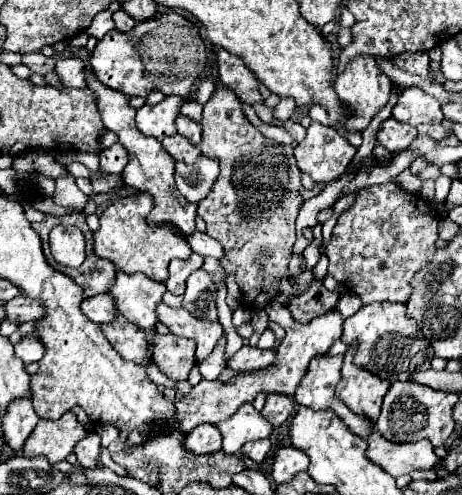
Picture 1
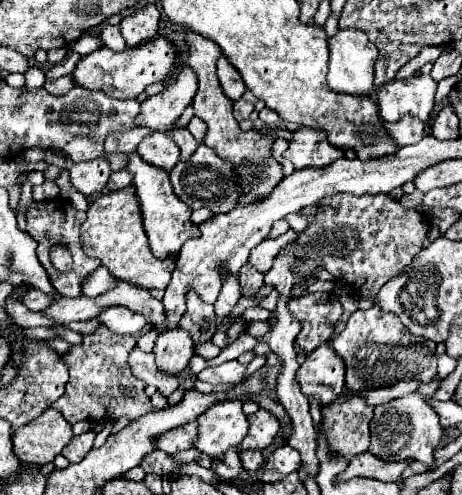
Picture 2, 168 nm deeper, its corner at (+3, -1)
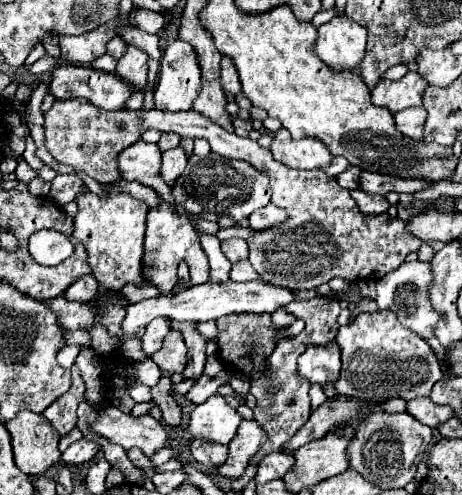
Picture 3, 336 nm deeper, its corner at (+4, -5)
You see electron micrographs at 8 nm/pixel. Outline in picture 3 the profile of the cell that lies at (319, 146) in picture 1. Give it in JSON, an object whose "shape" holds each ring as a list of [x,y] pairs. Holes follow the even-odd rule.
{"shape":[[[284,129],[274,135],[270,151],[276,161],[294,169],[322,169],[332,161],[330,151],[320,143],[320,139],[294,141]]]}

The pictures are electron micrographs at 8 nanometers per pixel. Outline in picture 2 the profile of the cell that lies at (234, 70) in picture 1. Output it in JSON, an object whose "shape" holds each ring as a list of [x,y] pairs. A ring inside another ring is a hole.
{"shape":[[[221,57],[217,61],[217,75],[219,75],[219,83],[223,87],[223,93],[233,101],[241,99],[241,95],[245,91],[245,83],[243,83],[241,75],[237,73],[237,69],[225,57]]]}

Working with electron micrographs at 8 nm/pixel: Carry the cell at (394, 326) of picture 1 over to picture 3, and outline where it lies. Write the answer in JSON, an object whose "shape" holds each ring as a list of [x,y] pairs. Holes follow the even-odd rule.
{"shape":[[[392,311],[360,313],[352,323],[340,327],[336,343],[342,351],[342,371],[336,381],[336,391],[340,395],[372,401],[402,397],[410,401],[418,395],[430,395],[432,385],[442,379],[442,365],[432,347],[404,329]]]}

